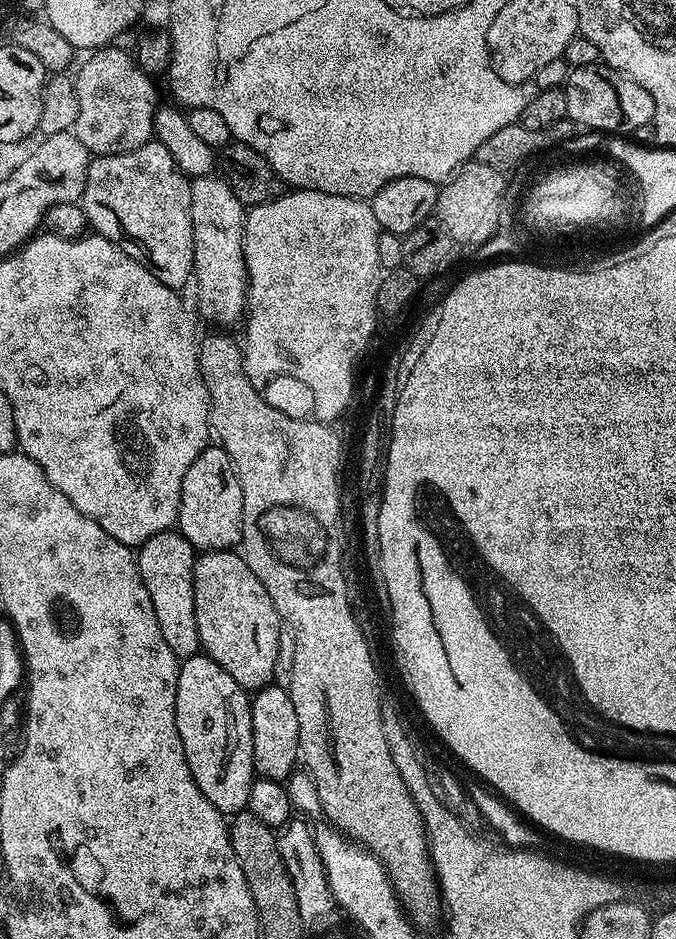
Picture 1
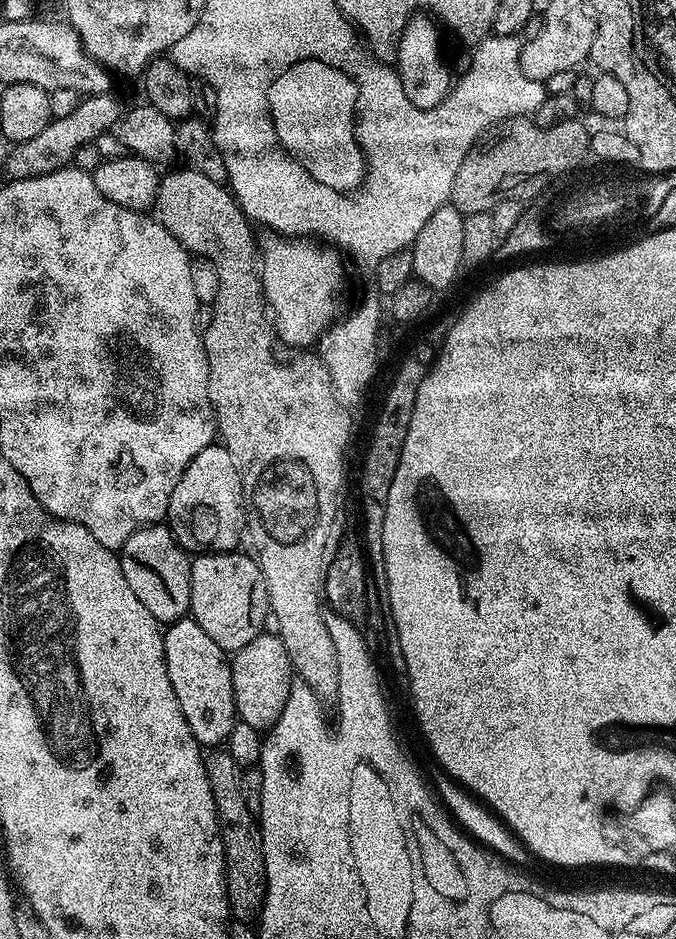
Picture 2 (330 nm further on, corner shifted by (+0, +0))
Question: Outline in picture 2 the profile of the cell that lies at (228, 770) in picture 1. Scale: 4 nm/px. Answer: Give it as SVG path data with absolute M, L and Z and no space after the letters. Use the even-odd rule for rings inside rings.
M191 618L176 620L167 625L164 632L164 657L174 694L178 694L178 706L186 714L186 722L194 738L202 746L220 746L228 739L238 722L232 665L229 657ZM212 744L212 745L208 745Z

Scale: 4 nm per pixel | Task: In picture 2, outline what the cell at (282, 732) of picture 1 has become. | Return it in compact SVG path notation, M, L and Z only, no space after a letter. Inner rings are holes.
M265 630L254 638L254 642L246 642L246 646L242 646L242 650L238 650L231 657L230 663L239 723L261 730L271 729L278 722L286 706L286 698L290 698L294 687L290 654L286 654L282 638L279 634Z

